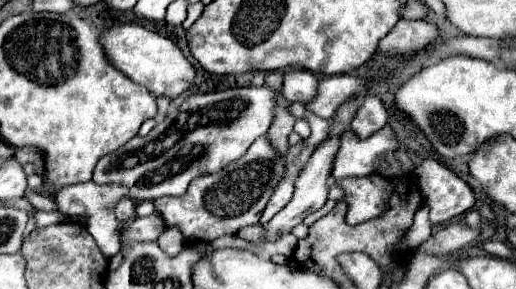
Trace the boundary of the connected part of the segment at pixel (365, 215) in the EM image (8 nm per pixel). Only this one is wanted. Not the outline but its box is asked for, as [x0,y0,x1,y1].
[336,174,394,226]

